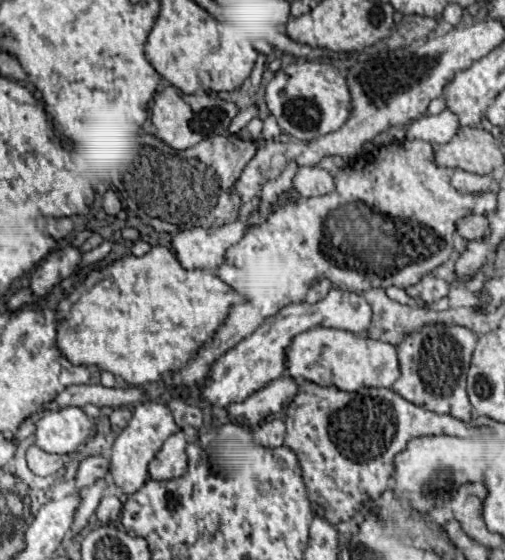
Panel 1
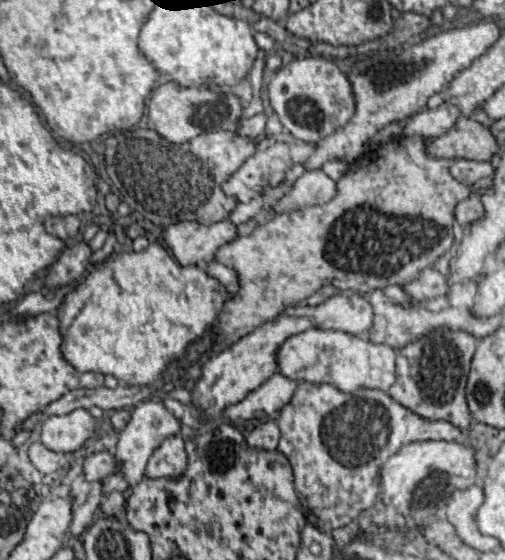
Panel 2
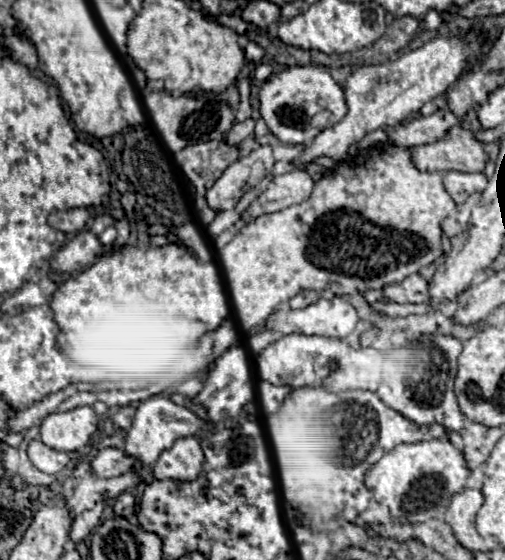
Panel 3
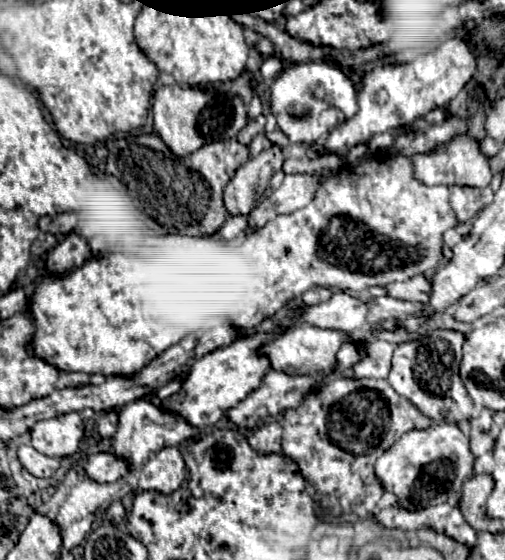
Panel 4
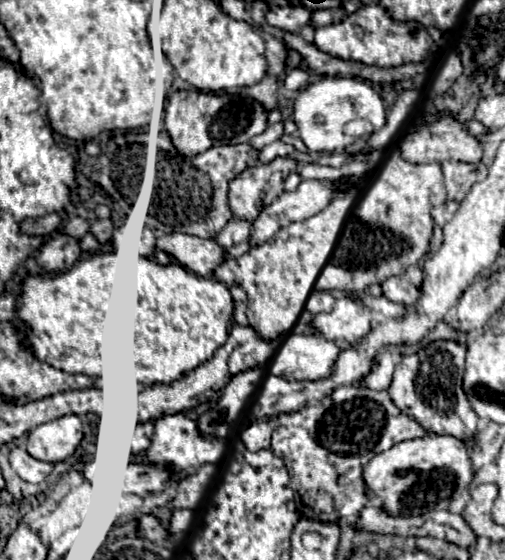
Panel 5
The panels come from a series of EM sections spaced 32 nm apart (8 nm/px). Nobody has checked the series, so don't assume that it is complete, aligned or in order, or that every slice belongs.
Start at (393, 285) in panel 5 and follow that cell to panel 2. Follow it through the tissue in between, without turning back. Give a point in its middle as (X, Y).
(429, 284)

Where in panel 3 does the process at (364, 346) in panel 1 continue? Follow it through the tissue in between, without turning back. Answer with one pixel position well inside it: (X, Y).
(299, 361)

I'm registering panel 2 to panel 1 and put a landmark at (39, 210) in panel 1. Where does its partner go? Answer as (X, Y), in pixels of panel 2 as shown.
(47, 211)

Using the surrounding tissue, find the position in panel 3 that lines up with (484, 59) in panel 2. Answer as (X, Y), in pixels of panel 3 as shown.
(481, 63)

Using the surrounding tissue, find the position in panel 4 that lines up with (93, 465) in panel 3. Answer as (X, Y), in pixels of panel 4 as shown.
(84, 471)

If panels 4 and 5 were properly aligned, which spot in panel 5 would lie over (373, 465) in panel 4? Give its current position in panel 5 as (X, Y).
(364, 468)

